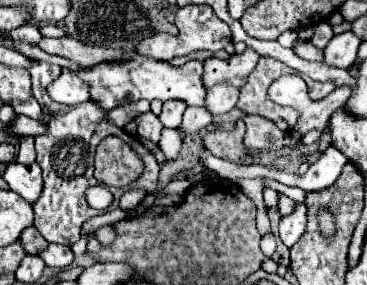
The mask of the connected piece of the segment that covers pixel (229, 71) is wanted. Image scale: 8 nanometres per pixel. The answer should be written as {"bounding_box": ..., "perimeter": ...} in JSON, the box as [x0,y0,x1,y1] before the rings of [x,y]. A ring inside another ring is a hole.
{"bounding_box":[203,49,259,91],"perimeter":[[[245,49],[243,53],[235,53],[231,59],[209,57],[203,61],[203,85],[209,91],[217,83],[231,83],[233,87],[243,87],[245,77],[253,71],[259,61],[259,53],[253,49]]]}

